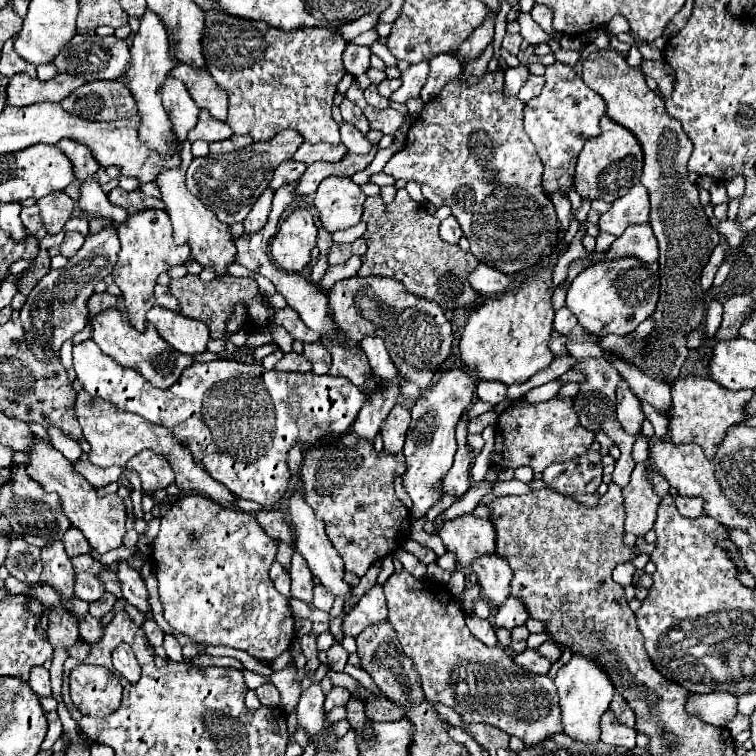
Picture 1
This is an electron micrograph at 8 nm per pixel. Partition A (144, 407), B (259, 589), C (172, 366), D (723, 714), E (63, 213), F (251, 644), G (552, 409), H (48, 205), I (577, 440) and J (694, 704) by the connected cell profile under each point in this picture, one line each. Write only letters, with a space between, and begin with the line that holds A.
A
B F
C
D J
E H
G I

